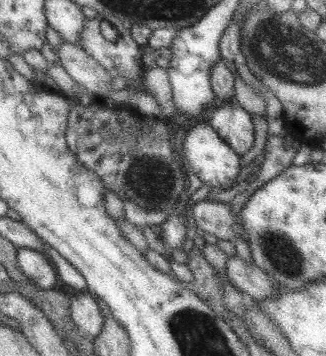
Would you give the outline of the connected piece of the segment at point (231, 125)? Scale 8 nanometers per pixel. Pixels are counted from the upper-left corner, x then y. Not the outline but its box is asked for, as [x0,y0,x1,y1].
[208,101,254,156]

